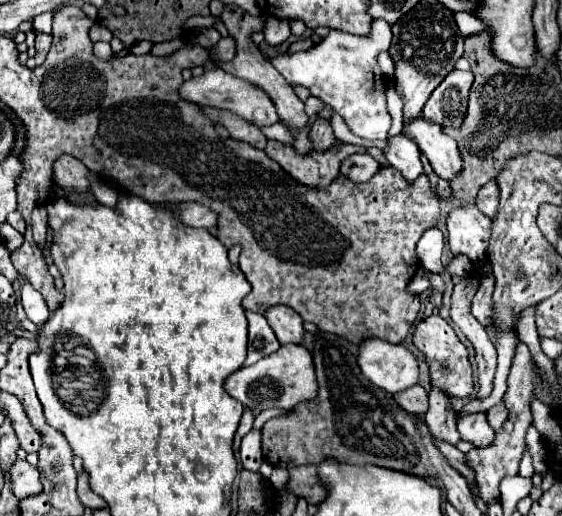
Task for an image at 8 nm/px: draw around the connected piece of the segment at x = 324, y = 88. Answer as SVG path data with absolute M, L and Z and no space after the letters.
M377 18L373 20L371 34L355 36L345 34L341 30L331 30L327 38L305 52L295 54L279 54L269 58L269 62L277 68L277 72L287 78L291 86L305 86L313 96L321 98L329 104L349 126L349 130L369 142L387 140L387 132L391 126L391 116L385 104L387 78L377 66L377 54L381 50L389 50L391 46L391 26Z

